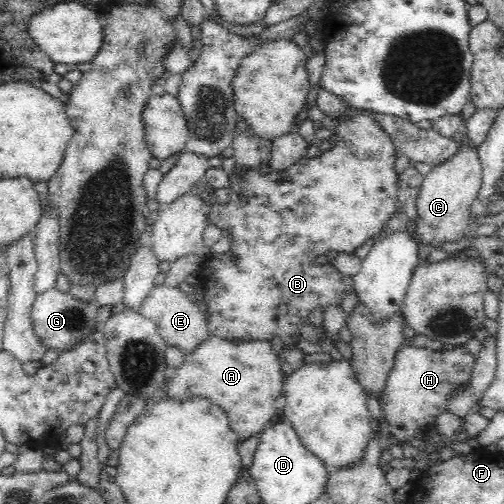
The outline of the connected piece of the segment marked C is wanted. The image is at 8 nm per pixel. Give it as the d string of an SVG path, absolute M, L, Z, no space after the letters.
M459 144L458 152L450 158L443 161L442 164L435 165L434 168L423 177L419 193L416 199L416 218L411 222L411 229L420 250L420 255L424 259L434 248L442 249L443 244L454 244L462 240L470 226L470 208L481 189L483 181L481 162L479 161L477 151L472 151L466 146Z

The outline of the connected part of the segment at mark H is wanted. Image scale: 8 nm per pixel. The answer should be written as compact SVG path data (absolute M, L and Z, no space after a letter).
M404 345L394 355L393 368L378 400L390 437L398 440L397 445L402 447L406 456L412 454L410 440L416 439L422 428L433 426L440 414L449 412L448 400L458 392L458 388L471 382L476 362L476 355L464 345L449 346L441 351Z

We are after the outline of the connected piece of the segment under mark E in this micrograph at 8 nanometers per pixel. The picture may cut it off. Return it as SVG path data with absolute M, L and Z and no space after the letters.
M162 284L162 286L153 287L146 301L143 301L140 306L140 315L153 320L158 334L162 341L166 342L167 347L174 347L186 355L198 349L211 336L207 330L206 314L188 295L170 285Z

